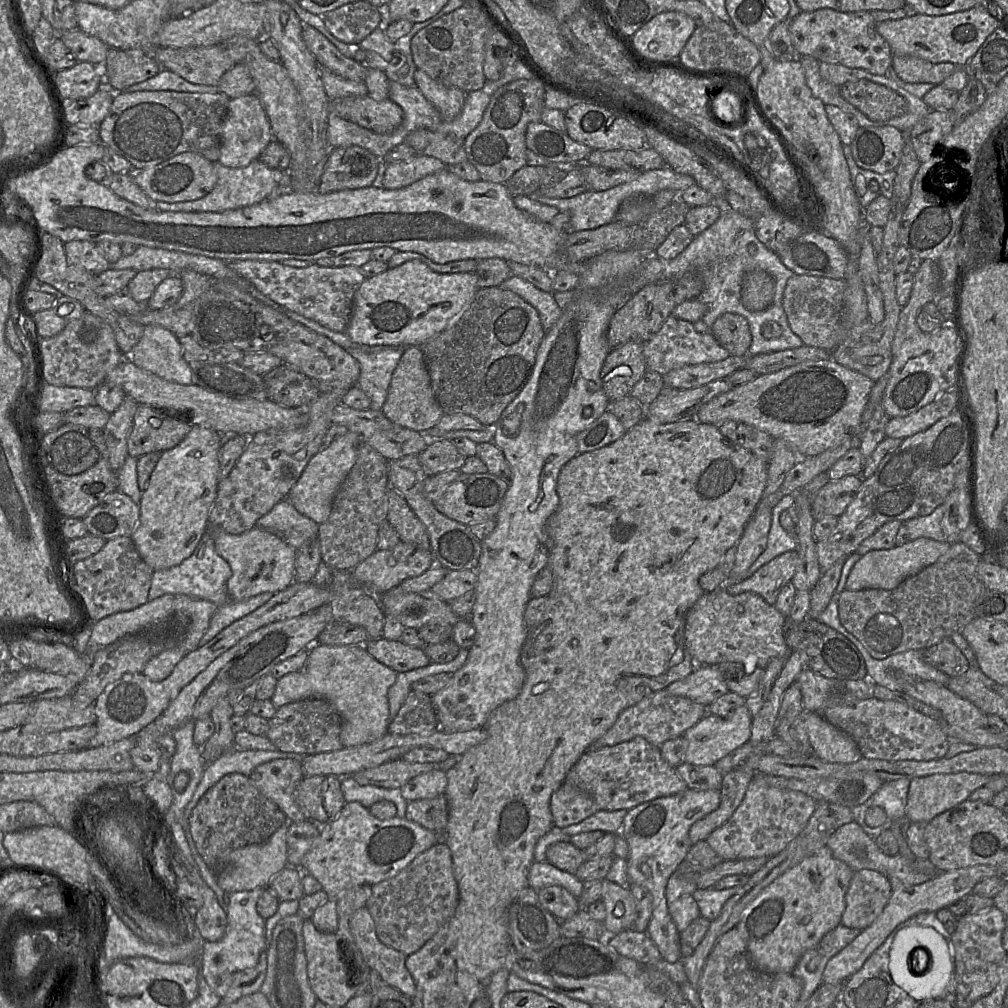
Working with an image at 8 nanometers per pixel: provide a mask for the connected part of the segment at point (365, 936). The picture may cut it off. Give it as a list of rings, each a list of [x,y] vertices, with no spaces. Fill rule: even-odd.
[[[365,906],[351,915],[349,925],[355,945],[369,969],[376,971],[385,983],[412,999],[416,988],[405,966],[407,956],[379,941],[374,921]]]

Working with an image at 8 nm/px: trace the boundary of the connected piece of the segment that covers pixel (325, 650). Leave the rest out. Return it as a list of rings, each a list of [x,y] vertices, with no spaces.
[[[315,643],[308,649],[304,666],[277,680],[275,692],[270,699],[279,707],[310,698],[322,698],[331,703],[341,716],[340,741],[343,747],[355,747],[381,739],[388,733],[390,723],[388,691],[396,682],[397,672],[373,658],[364,645],[327,646]]]

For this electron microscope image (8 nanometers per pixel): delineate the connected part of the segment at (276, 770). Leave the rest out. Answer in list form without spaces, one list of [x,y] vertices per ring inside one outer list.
[[[294,759],[271,760],[249,775],[254,786],[280,808],[289,822],[308,820],[293,797],[295,787],[304,777],[301,762]]]

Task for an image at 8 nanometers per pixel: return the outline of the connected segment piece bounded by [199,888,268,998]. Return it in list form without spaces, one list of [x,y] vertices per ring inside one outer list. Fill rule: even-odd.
[[[265,888],[250,891],[232,892],[228,894],[227,930],[225,935],[216,942],[204,941],[199,959],[199,975],[205,979],[212,991],[223,998],[236,972],[255,968],[260,955],[268,946],[265,936],[265,919],[256,909],[257,901]]]

